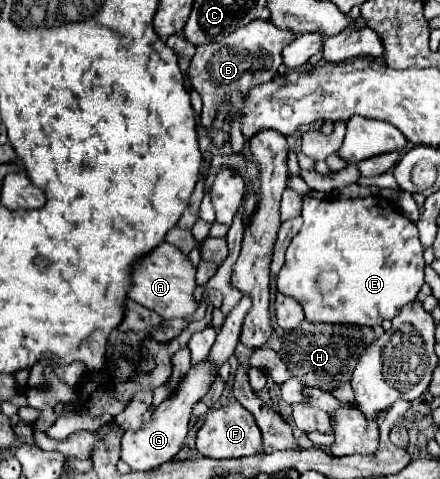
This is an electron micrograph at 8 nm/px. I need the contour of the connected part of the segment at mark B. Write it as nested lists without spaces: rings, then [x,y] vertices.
[[[253,20],[247,26],[237,28],[235,32],[227,34],[217,42],[197,46],[197,52],[189,66],[189,76],[193,88],[203,98],[201,124],[209,126],[215,118],[217,104],[225,102],[233,92],[241,92],[245,96],[251,88],[269,82],[275,76],[277,68],[283,64],[281,58],[283,48],[289,42],[293,42],[295,36],[297,34],[293,30],[289,28],[281,30],[275,24],[271,24],[271,20]]]

